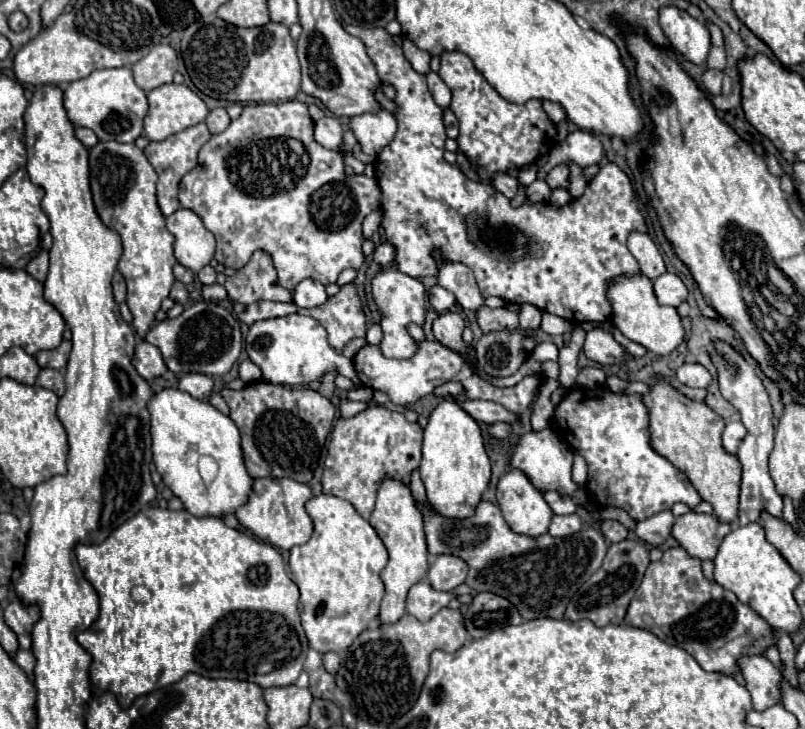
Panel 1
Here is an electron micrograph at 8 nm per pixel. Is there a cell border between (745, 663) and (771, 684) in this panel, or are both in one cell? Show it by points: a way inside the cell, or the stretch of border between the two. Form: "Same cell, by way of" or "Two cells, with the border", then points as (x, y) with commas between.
Same cell, by way of (758, 675)

